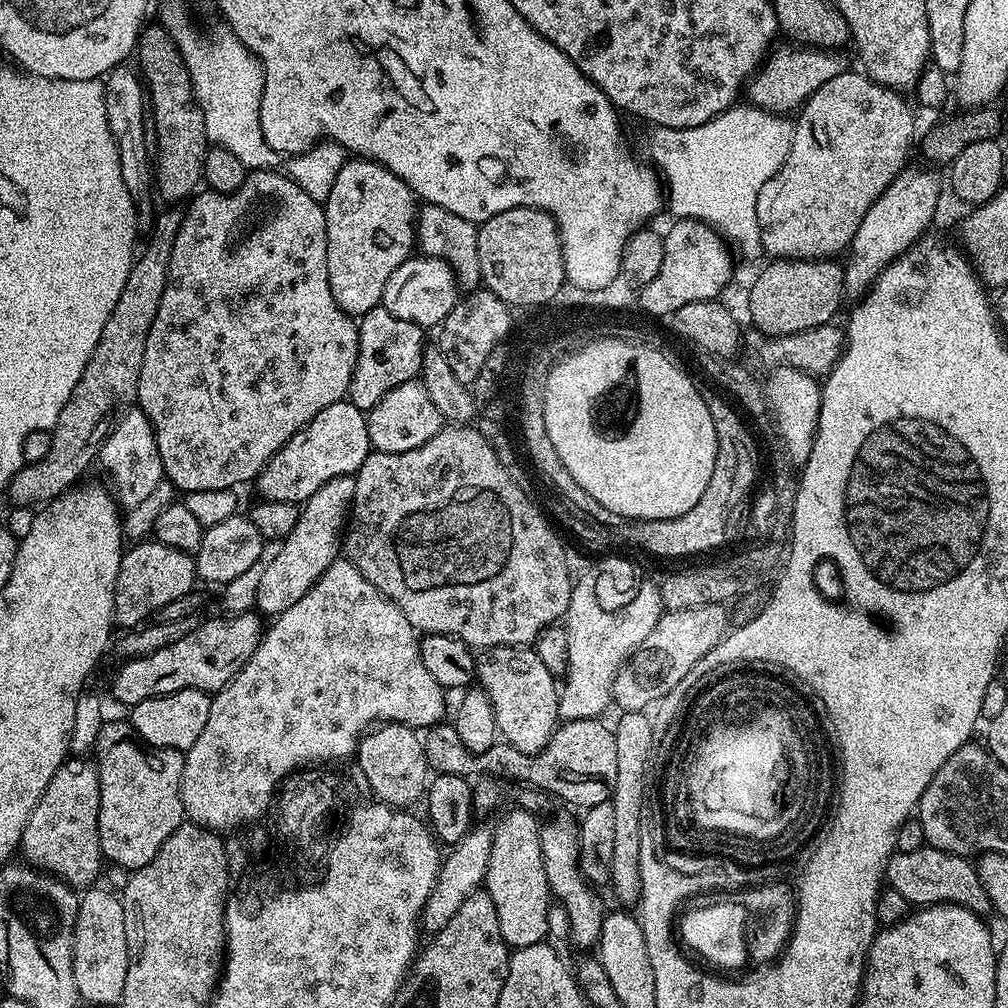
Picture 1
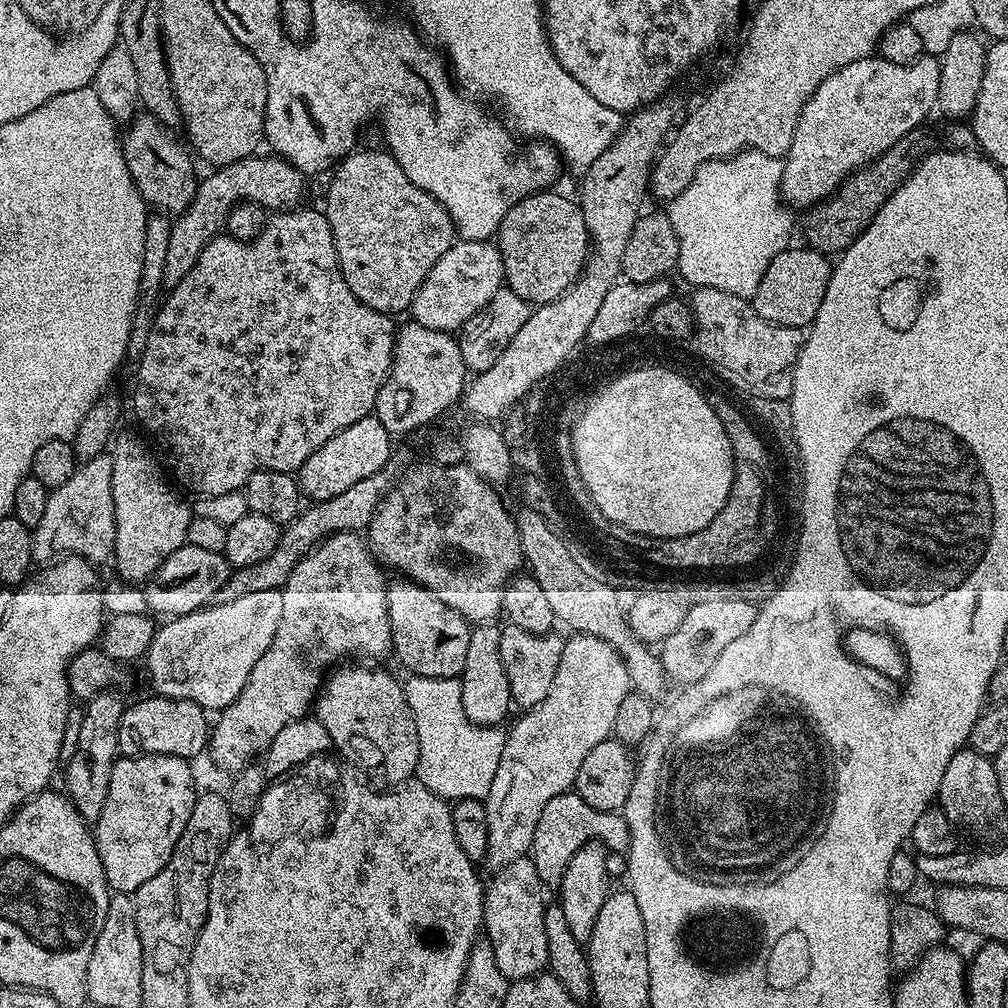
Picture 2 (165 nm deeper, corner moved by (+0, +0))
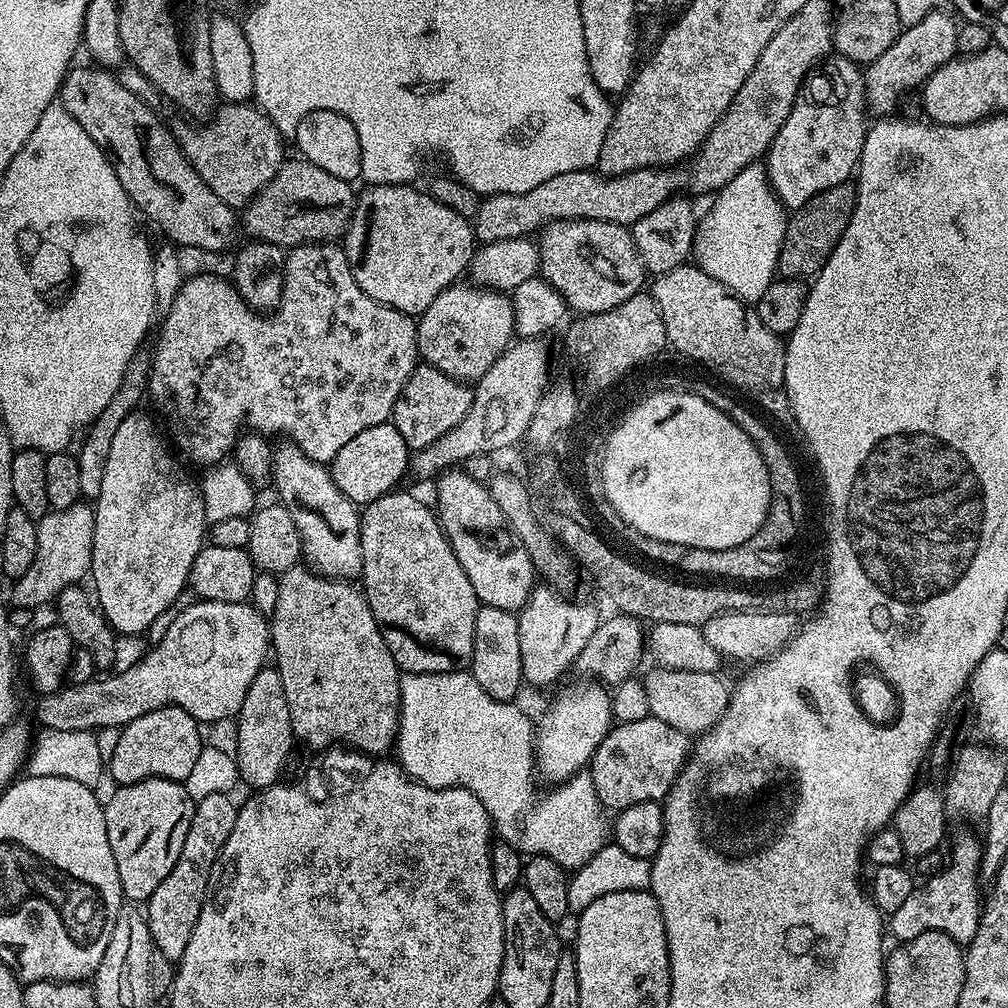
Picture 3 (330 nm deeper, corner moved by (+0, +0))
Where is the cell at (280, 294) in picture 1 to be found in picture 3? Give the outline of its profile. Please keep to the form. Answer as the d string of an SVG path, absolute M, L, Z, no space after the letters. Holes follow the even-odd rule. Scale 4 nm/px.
M317 242L315 244L298 244L287 253L284 262L284 289L280 304L271 314L261 314L250 308L242 297L236 293L235 287L227 279L219 280L216 276L192 276L185 279L178 290L174 302L168 312L163 313L164 325L160 328L160 337L156 340L156 353L150 356L147 395L152 396L152 404L160 411L166 427L172 431L171 443L181 448L196 464L215 466L225 459L224 456L233 451L236 440L248 429L259 432L261 436L275 438L284 436L291 443L298 445L314 462L325 466L331 465L333 458L362 430L370 430L370 426L378 426L391 421L394 402L402 394L412 371L418 367L416 351L416 320L404 312L394 310L385 304L379 304L354 278L350 270L350 262L346 258L343 247L336 242Z

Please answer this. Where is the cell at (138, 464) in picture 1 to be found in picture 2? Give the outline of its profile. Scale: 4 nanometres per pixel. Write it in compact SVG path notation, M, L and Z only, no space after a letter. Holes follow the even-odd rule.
M103 452L83 461L69 481L49 493L45 513L33 529L32 556L40 564L59 556L75 556L99 564L113 557L115 533L113 462L111 455Z

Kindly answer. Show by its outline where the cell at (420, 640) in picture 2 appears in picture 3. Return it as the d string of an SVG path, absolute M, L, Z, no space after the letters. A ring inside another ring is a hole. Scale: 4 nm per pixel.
M390 491L382 498L363 505L360 512L360 576L364 580L364 597L381 626L382 638L401 673L434 674L467 669L474 654L474 622L482 605L440 526L437 513L429 505L428 509L418 497L400 491Z

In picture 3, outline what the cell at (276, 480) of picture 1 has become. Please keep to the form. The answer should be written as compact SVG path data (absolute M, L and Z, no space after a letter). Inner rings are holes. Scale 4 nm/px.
M390 422L370 426L370 430L362 430L358 438L346 442L342 450L333 458L330 471L338 490L346 494L357 506L363 506L382 498L393 491L396 484L410 468L410 449L408 443L398 434L398 430Z

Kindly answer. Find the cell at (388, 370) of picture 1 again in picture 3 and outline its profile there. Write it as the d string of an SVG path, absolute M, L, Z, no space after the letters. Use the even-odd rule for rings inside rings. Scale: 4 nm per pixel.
M421 363L410 374L398 402L394 402L390 423L402 434L409 449L425 448L466 418L472 408L472 393L467 383L442 374L432 364Z

